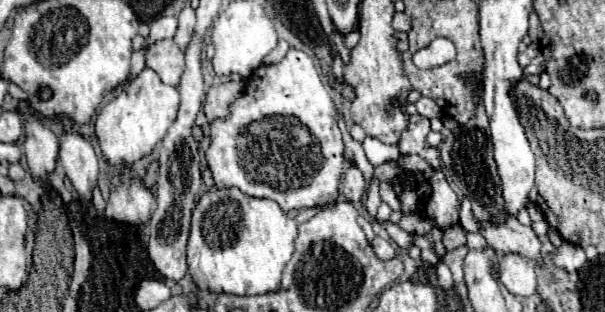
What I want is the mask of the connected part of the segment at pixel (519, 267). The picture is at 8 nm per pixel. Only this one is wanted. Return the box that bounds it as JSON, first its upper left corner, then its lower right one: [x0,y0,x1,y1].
[500,254,536,296]

